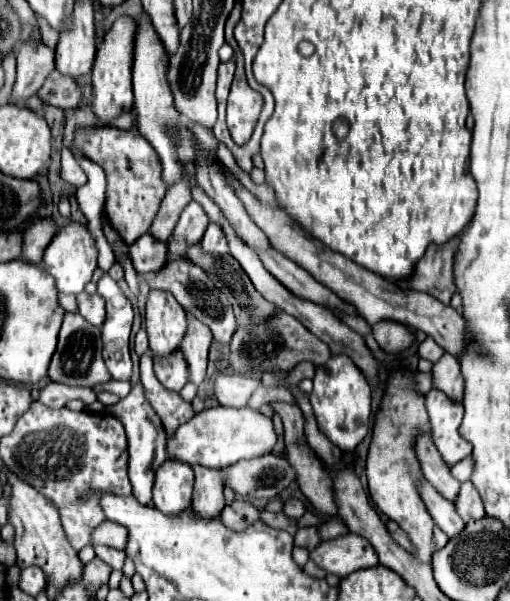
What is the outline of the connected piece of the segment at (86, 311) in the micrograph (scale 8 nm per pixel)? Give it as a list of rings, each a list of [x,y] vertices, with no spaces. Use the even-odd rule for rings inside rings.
[[[80,293],[78,295],[78,311],[84,319],[88,319],[94,325],[102,325],[104,317],[106,317],[106,303],[104,297],[100,297],[98,293],[88,295],[88,293]]]

